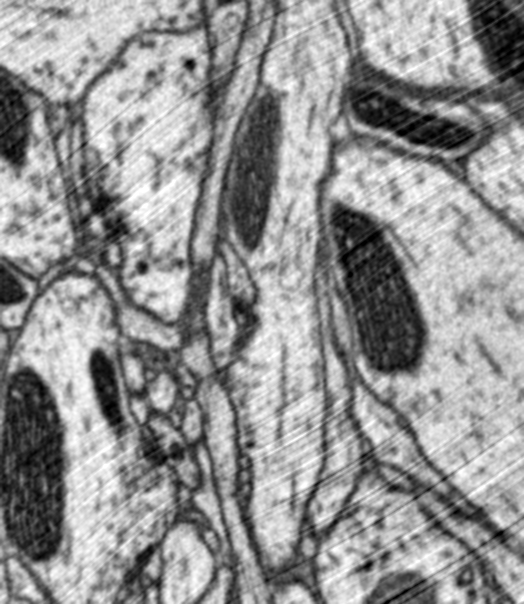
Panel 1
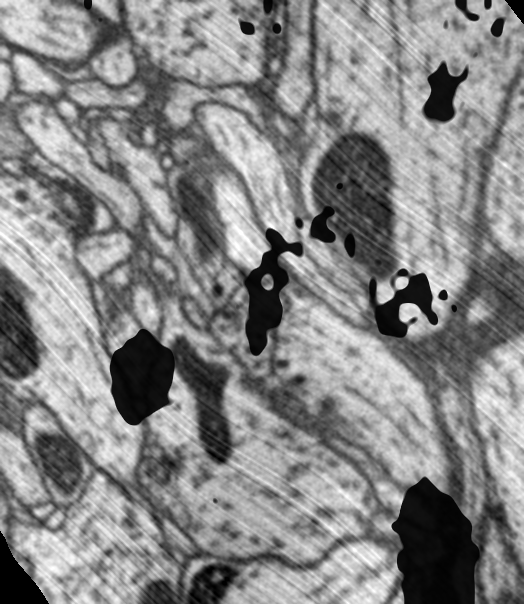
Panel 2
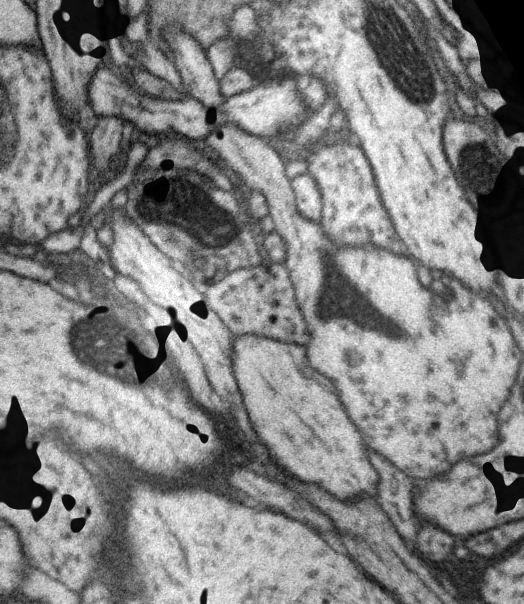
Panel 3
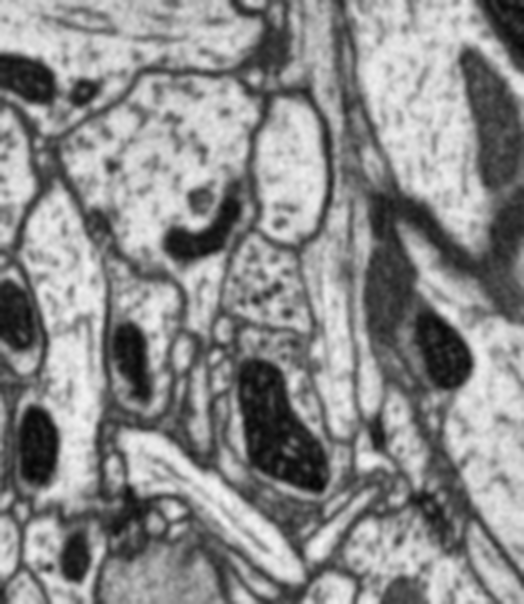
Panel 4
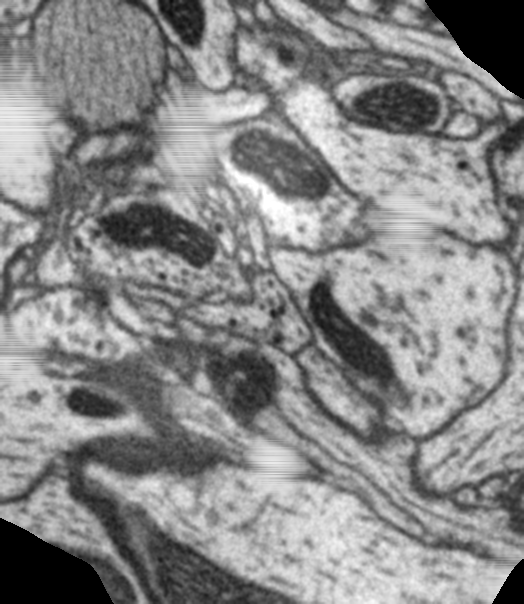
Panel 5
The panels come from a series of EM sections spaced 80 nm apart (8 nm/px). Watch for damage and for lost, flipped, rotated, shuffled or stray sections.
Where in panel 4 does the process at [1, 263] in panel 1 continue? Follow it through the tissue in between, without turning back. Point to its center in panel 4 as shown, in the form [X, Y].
[12, 319]

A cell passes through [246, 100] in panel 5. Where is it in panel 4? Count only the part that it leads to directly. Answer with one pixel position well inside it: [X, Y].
[156, 465]

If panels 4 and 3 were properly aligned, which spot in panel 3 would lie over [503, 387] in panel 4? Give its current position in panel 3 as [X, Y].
[33, 350]

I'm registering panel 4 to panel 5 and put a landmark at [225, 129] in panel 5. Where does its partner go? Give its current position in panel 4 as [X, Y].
[143, 433]

